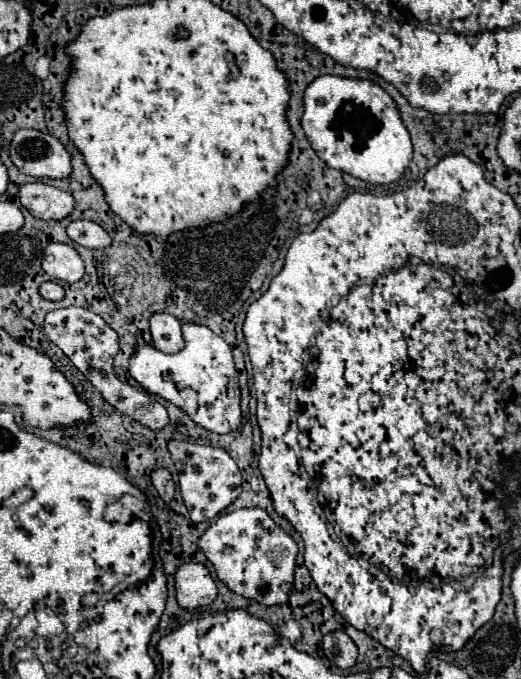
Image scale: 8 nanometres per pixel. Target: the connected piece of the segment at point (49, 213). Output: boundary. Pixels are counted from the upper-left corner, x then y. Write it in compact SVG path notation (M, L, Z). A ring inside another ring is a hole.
M30 182L20 188L20 202L34 218L62 220L72 214L76 200L66 190L48 186L44 182Z

